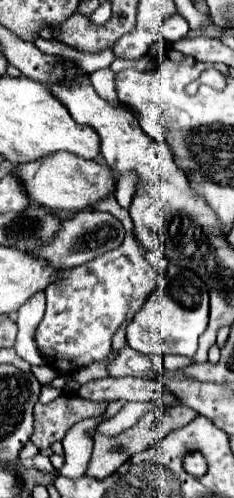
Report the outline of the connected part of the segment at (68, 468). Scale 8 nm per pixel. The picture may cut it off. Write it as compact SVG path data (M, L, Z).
M103 414L85 418L69 428L69 432L63 438L65 448L65 464L59 470L61 476L69 478L81 478L85 474L85 468L89 464L89 452L93 450L93 440L89 440L89 430L95 430L103 422Z

